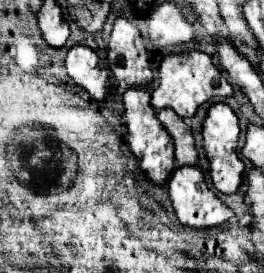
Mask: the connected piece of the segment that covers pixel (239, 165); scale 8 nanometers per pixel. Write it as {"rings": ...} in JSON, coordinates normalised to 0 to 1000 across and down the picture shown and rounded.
{"rings":[[[807,381],[784,410],[784,432],[769,440],[761,498],[769,498],[769,549],[792,586],[792,645],[807,681],[845,711],[883,711],[913,681],[928,601],[898,571],[898,527],[905,527],[905,440],[883,418],[883,403],[860,381]]]}

